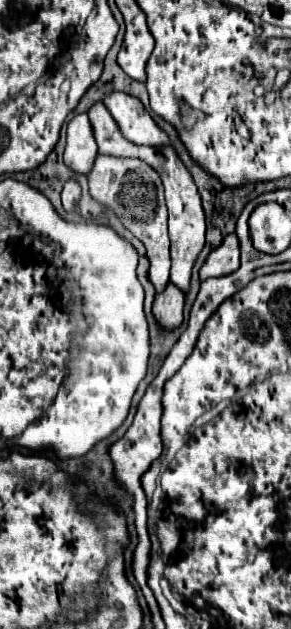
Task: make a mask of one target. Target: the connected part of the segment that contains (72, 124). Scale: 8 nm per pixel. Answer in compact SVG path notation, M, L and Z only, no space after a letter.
M78 114L68 122L68 142L64 152L64 164L80 174L88 174L98 154L94 130L86 114Z

